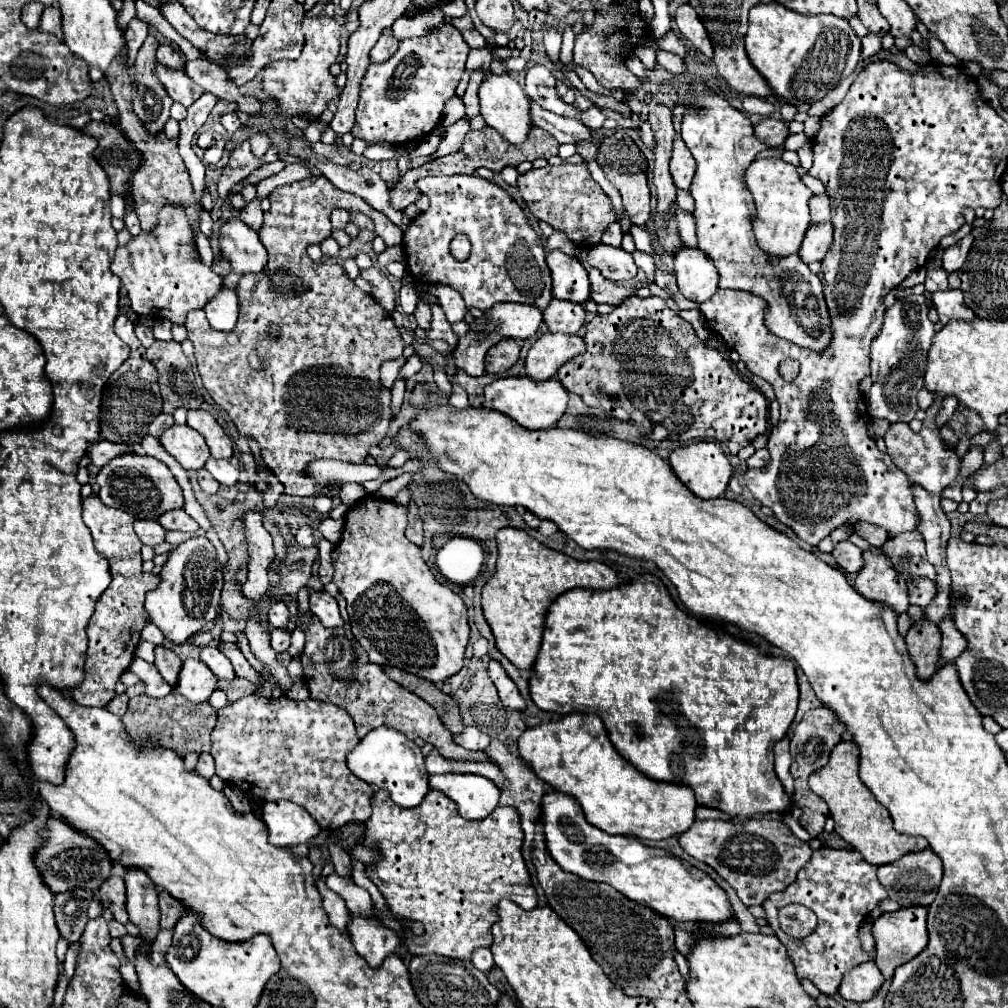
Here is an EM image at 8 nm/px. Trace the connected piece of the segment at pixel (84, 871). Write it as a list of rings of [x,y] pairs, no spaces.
[[[51,815],[49,823],[47,823],[47,831],[43,833],[43,837],[47,841],[39,849],[41,853],[37,855],[35,863],[39,865],[39,869],[43,873],[43,879],[47,881],[47,885],[53,893],[63,893],[63,891],[71,891],[71,889],[97,891],[99,885],[107,877],[111,877],[113,859],[103,849],[103,845],[99,845],[99,841],[95,841],[93,837],[89,837],[89,835],[81,833],[79,829],[75,829],[63,817]]]

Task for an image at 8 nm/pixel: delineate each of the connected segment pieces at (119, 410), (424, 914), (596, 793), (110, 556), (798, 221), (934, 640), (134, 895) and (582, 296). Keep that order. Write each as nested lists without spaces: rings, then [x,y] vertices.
[[[119,315],[115,321],[115,333],[117,337],[131,347],[131,355],[123,365],[109,377],[103,399],[101,399],[101,439],[111,443],[123,443],[123,445],[135,445],[147,435],[147,427],[151,421],[163,411],[163,397],[159,393],[159,373],[151,361],[145,357],[145,347],[139,343],[139,339],[133,333],[133,323]]]
[[[383,789],[373,795],[371,807],[373,813],[365,823],[367,833],[363,843],[377,847],[383,857],[367,867],[367,877],[383,893],[393,915],[405,917],[409,921],[421,921],[425,925],[425,933],[419,939],[411,939],[411,933],[405,927],[403,937],[407,939],[403,939],[403,943],[413,955],[435,953],[451,959],[471,959],[477,947],[493,945],[491,925],[497,921],[497,903],[501,899],[511,899],[525,911],[537,907],[537,893],[531,885],[531,875],[521,855],[521,817],[513,807],[495,807],[495,811],[483,821],[469,821],[461,817],[457,805],[443,793],[429,791],[423,799],[423,805],[417,805],[415,809],[403,809],[395,805],[389,793]]]
[[[569,713],[561,721],[539,723],[525,729],[519,737],[519,755],[523,761],[553,789],[567,793],[579,801],[587,821],[611,835],[633,835],[639,839],[669,839],[681,835],[695,821],[695,795],[685,785],[663,785],[643,777],[629,761],[623,761],[605,731],[603,721],[591,713]]]
[[[89,495],[87,499],[83,499],[83,521],[91,529],[97,553],[109,561],[113,581],[109,589],[99,597],[95,613],[87,625],[89,651],[85,681],[81,687],[71,689],[71,695],[83,707],[103,707],[115,697],[115,683],[135,657],[139,633],[149,621],[143,607],[145,593],[159,583],[159,577],[141,569],[141,541],[133,531],[135,517],[125,513],[123,509],[107,507],[97,495]]]
[[[777,157],[755,159],[743,173],[743,185],[751,193],[755,203],[753,231],[755,231],[759,247],[765,253],[777,255],[777,257],[781,255],[787,257],[791,253],[797,253],[811,225],[809,199],[813,197],[811,189],[801,181],[797,169]]]
[[[923,615],[921,621],[911,625],[905,639],[919,677],[931,677],[931,673],[935,673],[935,669],[939,667],[939,651],[943,639],[939,627]]]
[[[125,869],[127,911],[135,925],[139,925],[141,939],[153,941],[159,933],[159,905],[153,881],[143,869]]]
[[[563,251],[547,253],[547,265],[553,277],[553,297],[573,303],[585,303],[591,297],[591,281],[587,269],[575,257]]]

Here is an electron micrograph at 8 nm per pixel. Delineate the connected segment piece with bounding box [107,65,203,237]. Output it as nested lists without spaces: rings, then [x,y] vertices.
[[[111,65],[111,73],[107,73],[107,81],[111,85],[113,97],[117,101],[119,107],[119,129],[123,129],[123,133],[127,133],[127,139],[131,139],[135,143],[135,147],[141,149],[143,155],[143,165],[135,171],[135,177],[131,177],[131,195],[135,201],[135,211],[139,215],[141,221],[141,229],[143,231],[153,231],[157,227],[157,219],[159,219],[159,211],[167,205],[179,207],[185,211],[187,221],[191,225],[193,237],[197,237],[197,229],[195,225],[201,223],[201,203],[197,201],[195,193],[193,193],[193,185],[189,179],[189,171],[179,155],[179,147],[177,147],[177,139],[169,139],[163,131],[157,135],[151,135],[145,129],[145,123],[135,115],[133,105],[131,105],[131,89],[133,89],[133,77],[127,73],[129,69],[125,65]]]

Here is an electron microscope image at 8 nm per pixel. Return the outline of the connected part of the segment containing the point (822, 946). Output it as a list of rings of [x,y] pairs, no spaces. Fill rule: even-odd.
[[[821,847],[813,851],[811,861],[797,873],[797,879],[793,885],[789,885],[785,891],[779,891],[771,895],[763,909],[767,911],[767,921],[773,927],[779,941],[785,945],[797,977],[807,977],[815,983],[815,987],[821,993],[833,995],[839,989],[839,983],[843,979],[843,973],[857,967],[863,961],[869,961],[869,953],[861,949],[857,931],[861,927],[861,921],[877,907],[881,899],[887,897],[887,891],[877,881],[877,865],[867,863],[859,851],[837,851],[829,847]],[[789,903],[801,903],[809,907],[819,923],[817,929],[805,937],[805,939],[793,939],[789,937],[777,919],[777,911]]]

